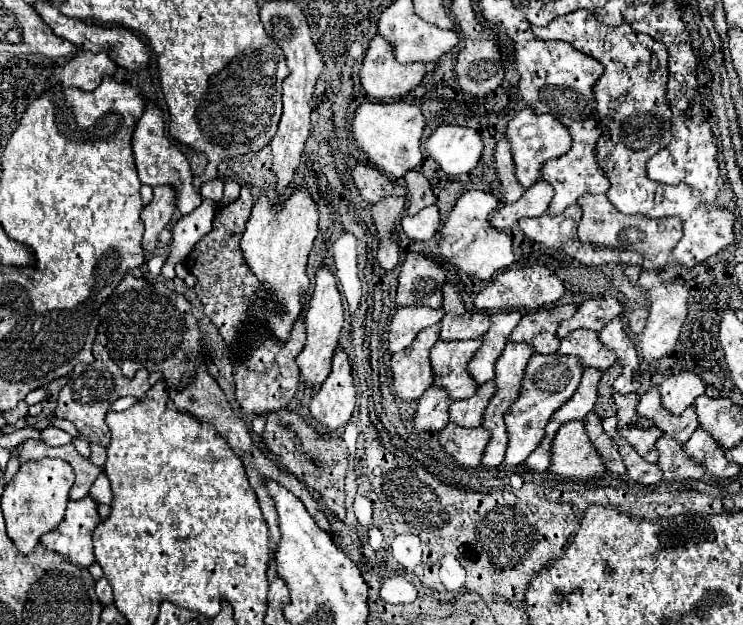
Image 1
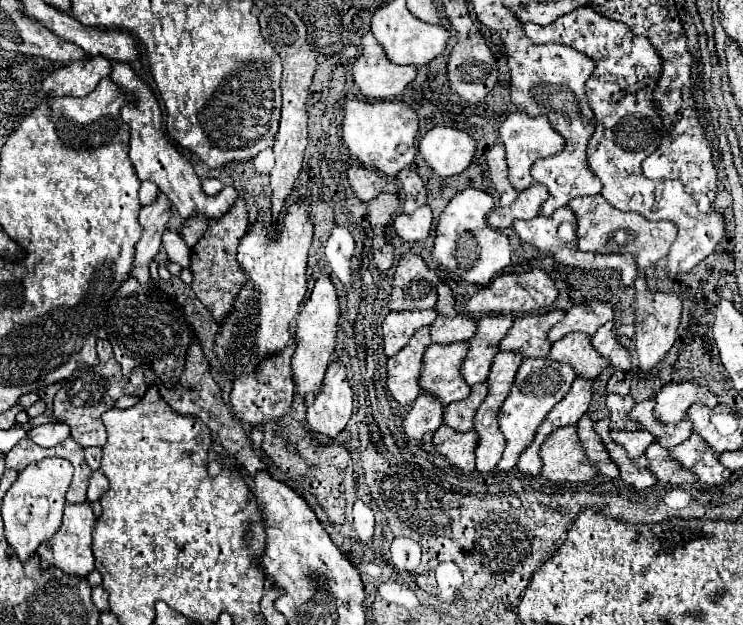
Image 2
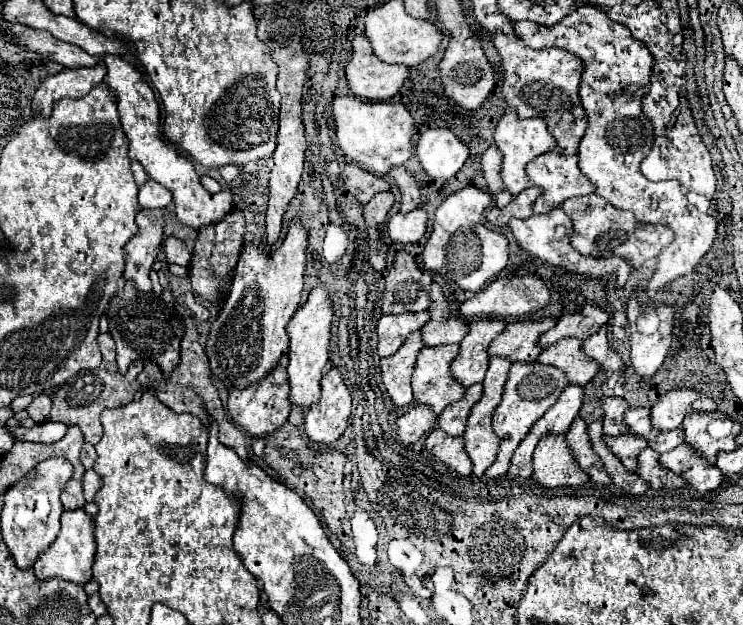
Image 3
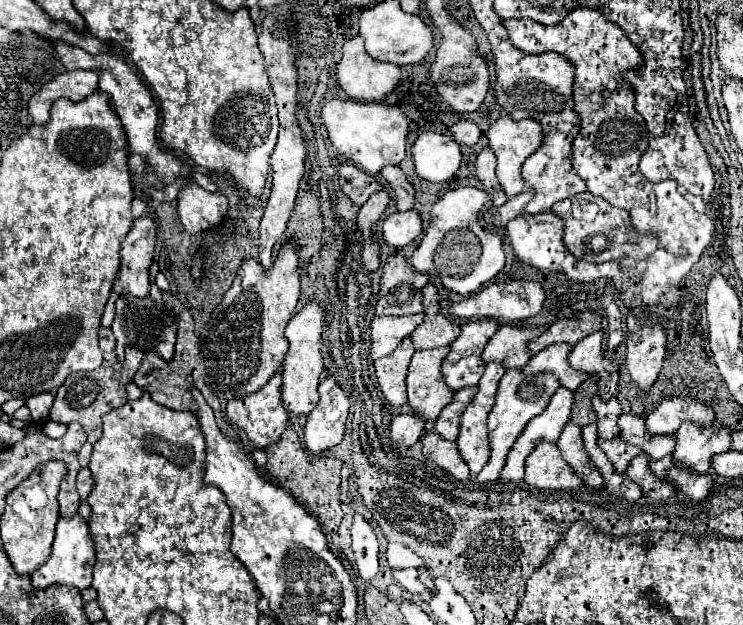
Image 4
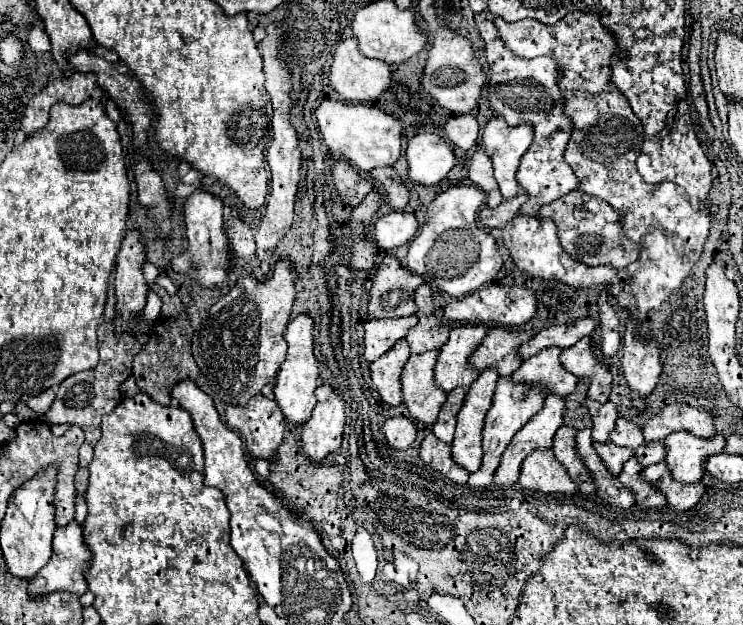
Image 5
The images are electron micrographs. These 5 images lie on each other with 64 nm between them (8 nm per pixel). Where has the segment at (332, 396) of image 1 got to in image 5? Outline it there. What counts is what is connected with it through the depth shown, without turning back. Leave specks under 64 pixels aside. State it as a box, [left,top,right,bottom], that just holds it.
[300,386,346,462]

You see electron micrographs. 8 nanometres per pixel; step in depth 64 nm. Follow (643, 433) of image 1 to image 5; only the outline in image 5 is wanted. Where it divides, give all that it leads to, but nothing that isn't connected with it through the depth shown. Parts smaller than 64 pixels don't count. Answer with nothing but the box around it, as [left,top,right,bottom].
[594,442,634,476]

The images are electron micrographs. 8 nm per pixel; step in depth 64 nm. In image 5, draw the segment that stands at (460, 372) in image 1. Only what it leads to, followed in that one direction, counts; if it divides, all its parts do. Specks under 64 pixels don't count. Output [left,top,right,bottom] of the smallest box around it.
[402,350,446,426]

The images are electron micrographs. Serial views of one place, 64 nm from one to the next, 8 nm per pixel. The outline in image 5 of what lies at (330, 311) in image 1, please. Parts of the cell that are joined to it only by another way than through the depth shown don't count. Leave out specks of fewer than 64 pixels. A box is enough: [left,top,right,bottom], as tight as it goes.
[274,314,318,426]

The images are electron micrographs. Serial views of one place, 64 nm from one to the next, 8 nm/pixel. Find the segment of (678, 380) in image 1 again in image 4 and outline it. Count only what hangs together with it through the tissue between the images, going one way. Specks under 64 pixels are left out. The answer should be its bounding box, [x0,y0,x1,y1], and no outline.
[646,396,714,436]

